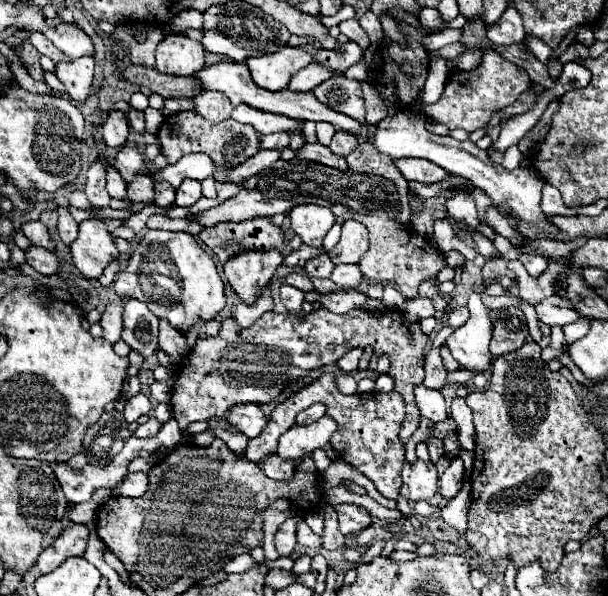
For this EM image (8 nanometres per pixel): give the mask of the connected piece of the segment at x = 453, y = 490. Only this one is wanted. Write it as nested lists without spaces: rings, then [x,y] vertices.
[[[455,458],[439,480],[439,494],[443,498],[455,498],[457,492],[461,490],[461,480],[463,480],[463,460]]]

